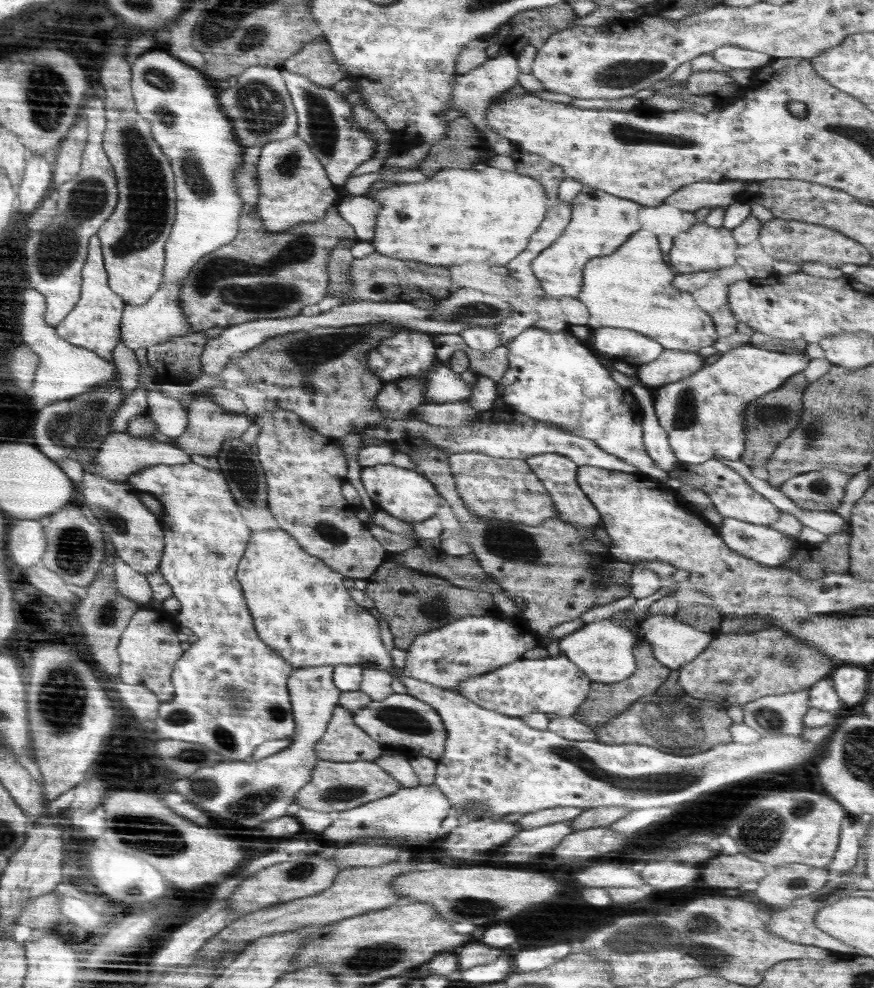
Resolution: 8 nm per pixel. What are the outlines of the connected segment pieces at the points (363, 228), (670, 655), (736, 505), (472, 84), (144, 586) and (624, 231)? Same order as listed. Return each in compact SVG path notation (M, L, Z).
M345 194L336 205L342 220L346 220L348 227L355 232L357 240L372 242L376 231L374 214L382 209L380 202L370 200L366 196Z
M674 614L650 615L640 621L638 637L652 645L657 662L670 670L689 664L712 642L713 634L682 624Z
M712 458L700 465L689 465L687 467L681 465L679 468L682 472L680 476L672 477L668 475L665 485L675 490L679 490L682 486L692 486L692 488L703 490L710 496L710 500L714 504L713 508L716 508L722 517L736 518L750 524L764 525L770 525L779 520L781 511L759 492L756 492L741 474L738 474L736 465Z
M515 55L493 56L470 71L456 75L456 79L452 83L452 99L448 103L448 108L458 110L462 117L468 118L477 129L483 131L486 134L485 140L488 144L492 144L492 148L489 149L494 150L498 155L512 156L515 148L506 138L502 138L490 130L490 126L486 124L486 105L494 96L507 92L514 85L518 85L518 73L520 70Z
M115 554L116 585L128 600L140 604L141 608L151 608L152 589L143 574L129 567Z
M584 185L584 189L578 196L575 196L572 200L572 214L570 222L566 225L566 228L564 228L562 234L550 245L548 248L545 248L540 252L538 256L531 262L532 271L534 271L534 275L536 275L536 279L540 281L540 285L542 285L542 289L547 292L548 300L544 300L544 302L540 302L540 304L536 304L536 312L538 312L538 316L540 316L540 320L538 322L534 322L532 326L530 327L537 327L542 330L546 330L546 332L560 332L560 330L569 330L571 326L573 325L580 325L580 324L570 324L568 320L566 320L566 316L564 316L564 312L562 312L562 306L558 304L558 299L569 296L569 297L577 297L578 294L580 294L581 286L583 284L583 270L584 265L592 258L604 256L605 254L612 254L613 252L616 252L617 248L620 248L622 244L624 244L625 240L628 240L630 238L631 234L634 234L634 232L638 232L640 228L640 221L638 221L638 212L640 212L640 206L641 204L638 204L637 202L634 202L633 200L628 200L627 198L620 198L611 194L608 194L606 192L600 191L596 188L589 187L588 185Z

